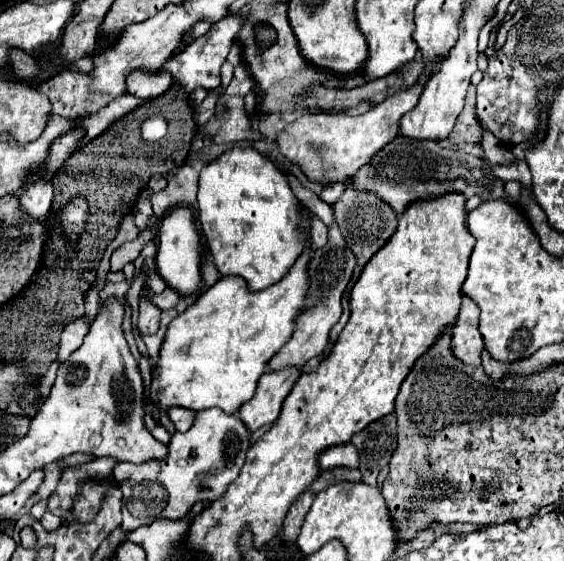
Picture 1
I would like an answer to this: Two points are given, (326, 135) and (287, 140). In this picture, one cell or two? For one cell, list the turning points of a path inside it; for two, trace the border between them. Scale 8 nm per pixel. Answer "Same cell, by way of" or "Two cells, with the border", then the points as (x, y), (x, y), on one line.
Same cell, by way of (306, 137)

